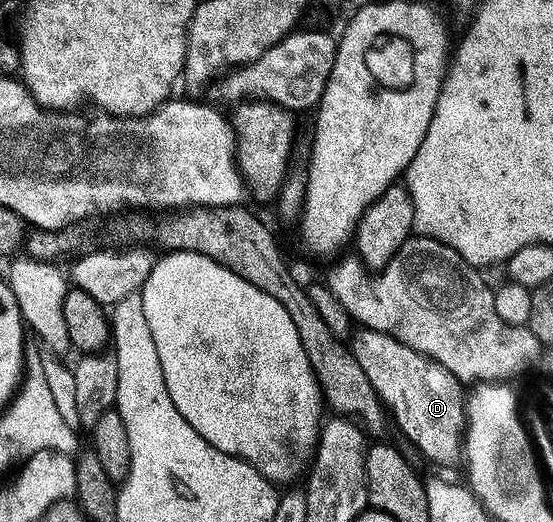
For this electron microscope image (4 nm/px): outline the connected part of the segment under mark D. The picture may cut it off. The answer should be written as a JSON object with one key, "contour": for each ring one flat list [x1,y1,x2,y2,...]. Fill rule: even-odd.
{"contour":[[362,328,353,333,354,341,349,341,348,347,354,353,356,362,360,362,360,370,372,382,374,393,383,405,402,424,405,434,418,446,419,450,436,464,452,466,461,461,464,425,464,386,444,366,440,366,427,356,422,356,412,350,404,342,392,338,387,332,373,332,370,328]]}

